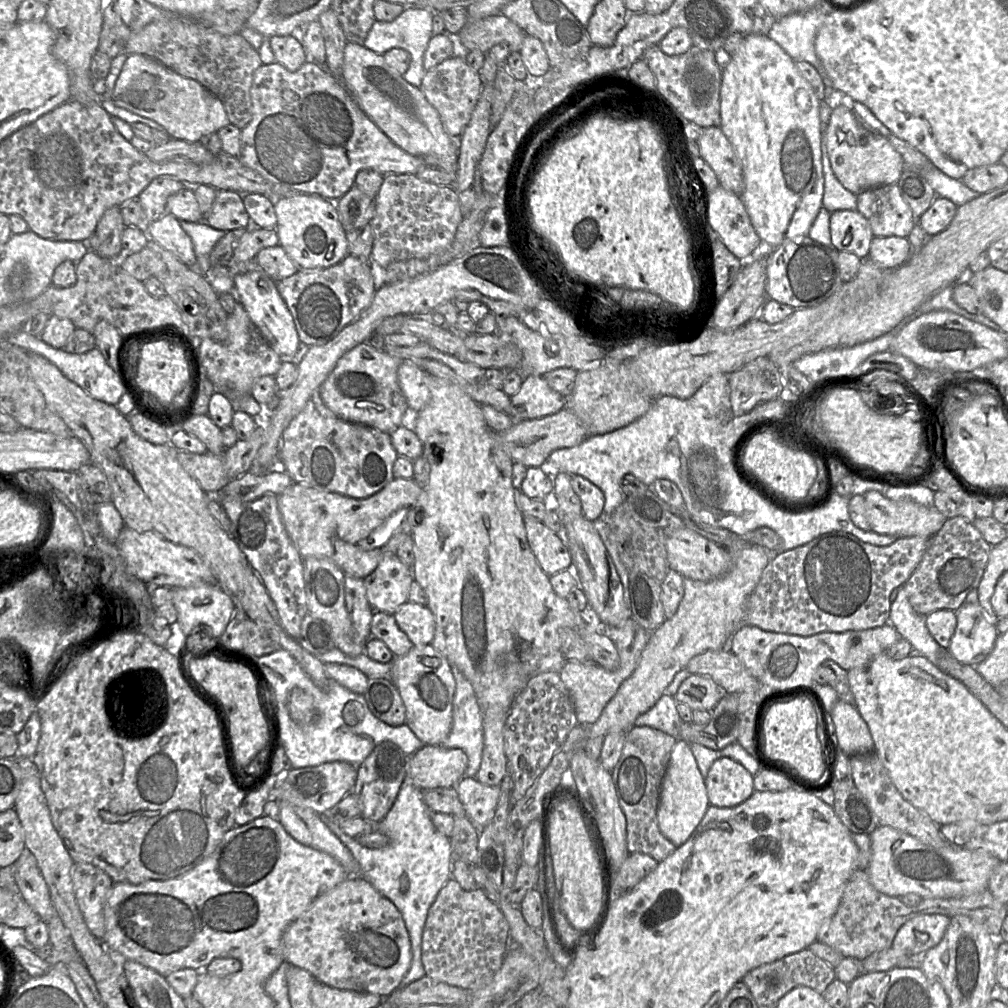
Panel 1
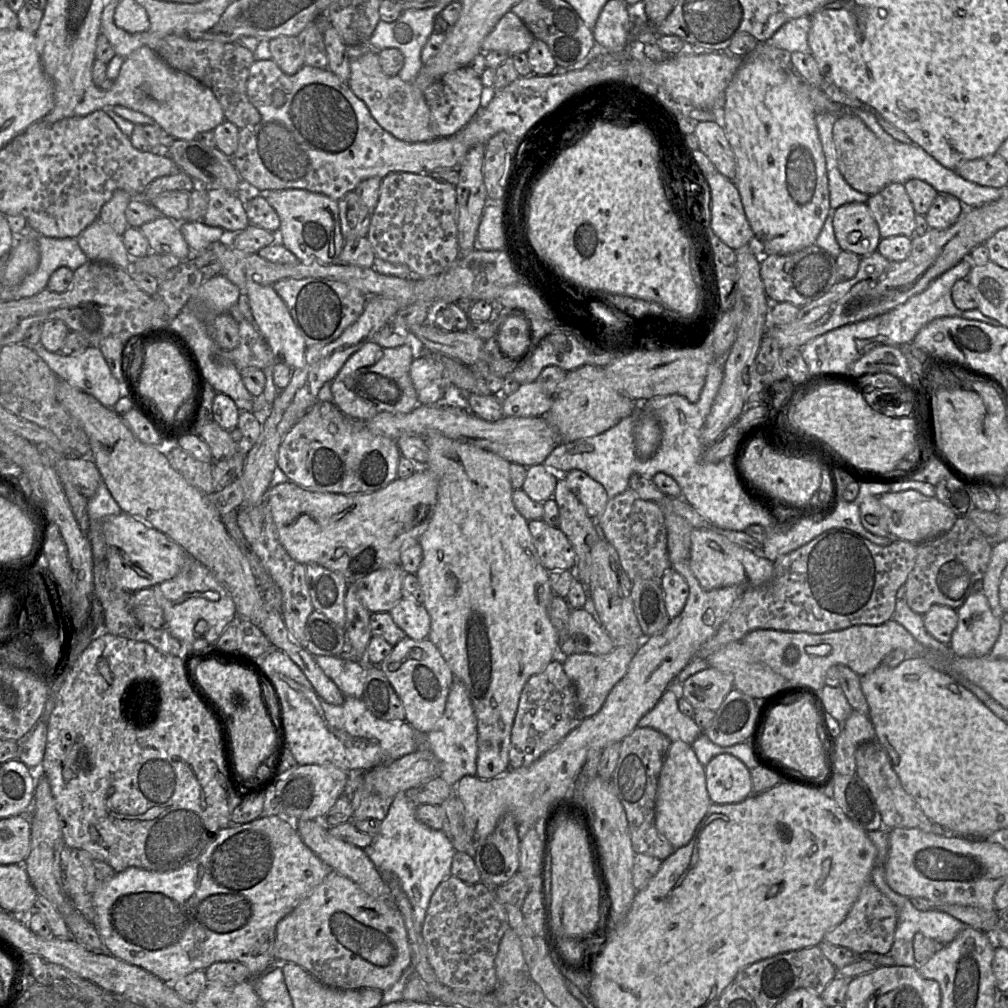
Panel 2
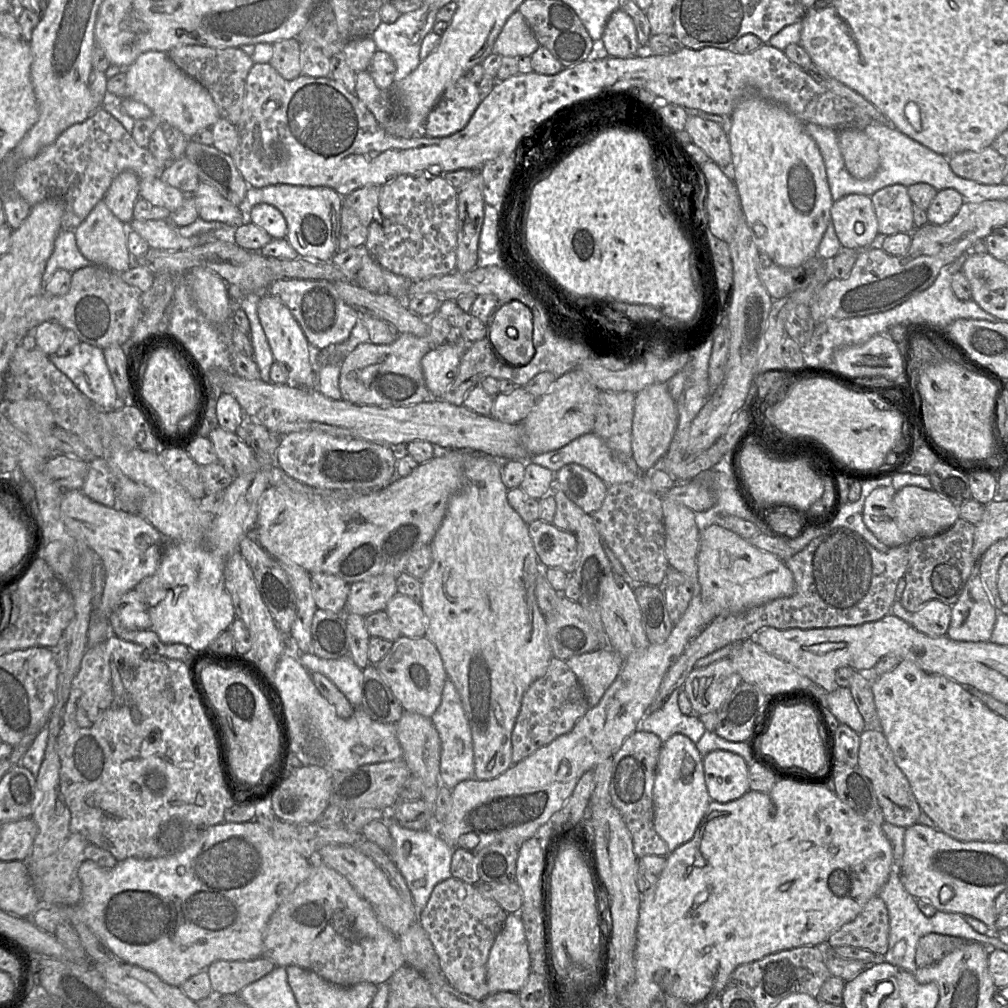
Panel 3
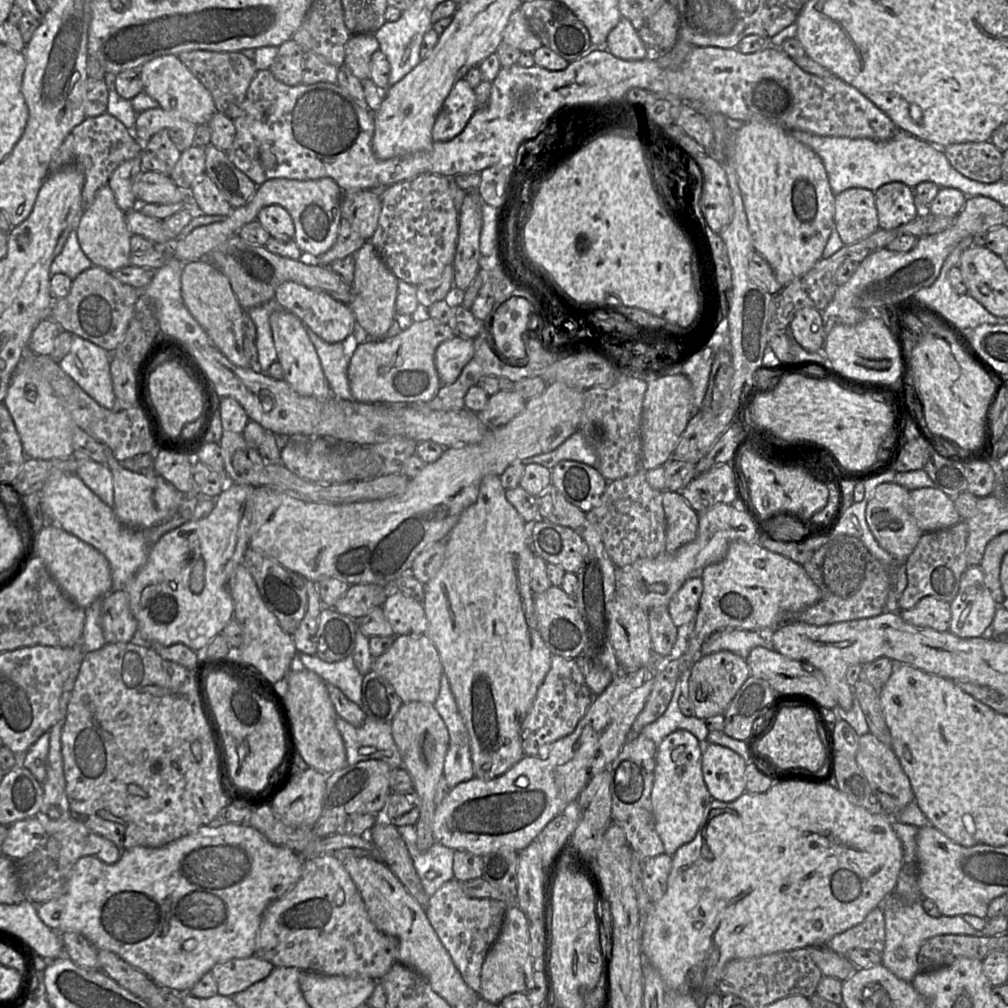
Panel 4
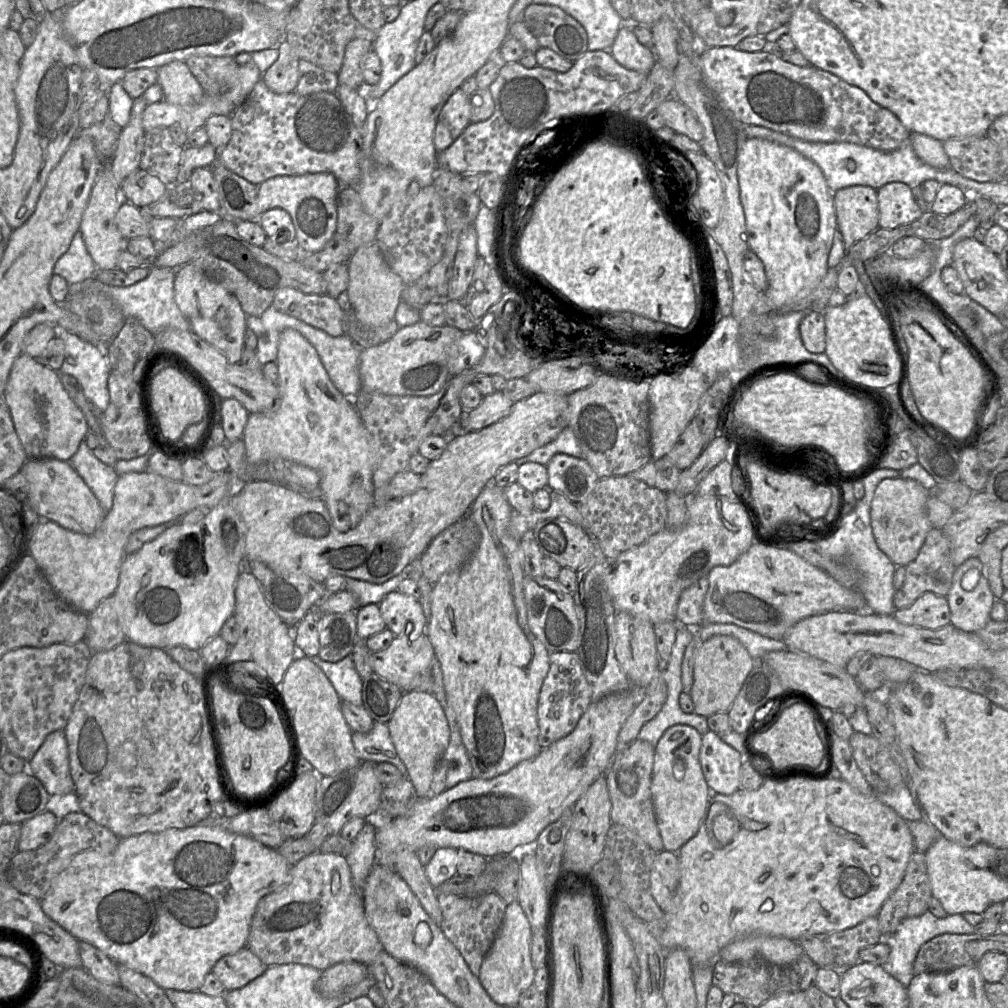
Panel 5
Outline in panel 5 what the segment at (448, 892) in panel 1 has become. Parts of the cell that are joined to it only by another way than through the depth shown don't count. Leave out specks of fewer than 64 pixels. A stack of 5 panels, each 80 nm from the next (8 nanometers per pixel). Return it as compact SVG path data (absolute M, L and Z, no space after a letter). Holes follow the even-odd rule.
M495 892L482 897L466 897L438 893L442 910L440 928L463 956L471 972L479 977L482 963L502 926L507 904Z

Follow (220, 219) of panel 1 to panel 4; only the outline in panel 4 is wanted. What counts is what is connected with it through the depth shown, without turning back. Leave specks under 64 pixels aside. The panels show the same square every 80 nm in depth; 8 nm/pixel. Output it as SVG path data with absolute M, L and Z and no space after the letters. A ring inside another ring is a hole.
M205 173L195 180L191 195L199 213L228 216L233 210L216 184Z

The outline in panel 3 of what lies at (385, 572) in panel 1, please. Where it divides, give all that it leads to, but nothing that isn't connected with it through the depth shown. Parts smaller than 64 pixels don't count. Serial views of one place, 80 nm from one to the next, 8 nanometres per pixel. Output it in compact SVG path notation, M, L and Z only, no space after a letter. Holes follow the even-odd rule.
M377 575L351 584L345 612L366 617L372 613L385 610L388 602L398 593L396 579L397 577L392 575Z

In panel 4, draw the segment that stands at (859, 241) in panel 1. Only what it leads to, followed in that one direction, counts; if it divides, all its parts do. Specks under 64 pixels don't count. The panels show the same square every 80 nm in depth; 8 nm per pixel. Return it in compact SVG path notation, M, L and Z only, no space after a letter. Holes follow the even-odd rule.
M850 188L836 195L834 228L844 245L851 245L879 229L874 192Z

